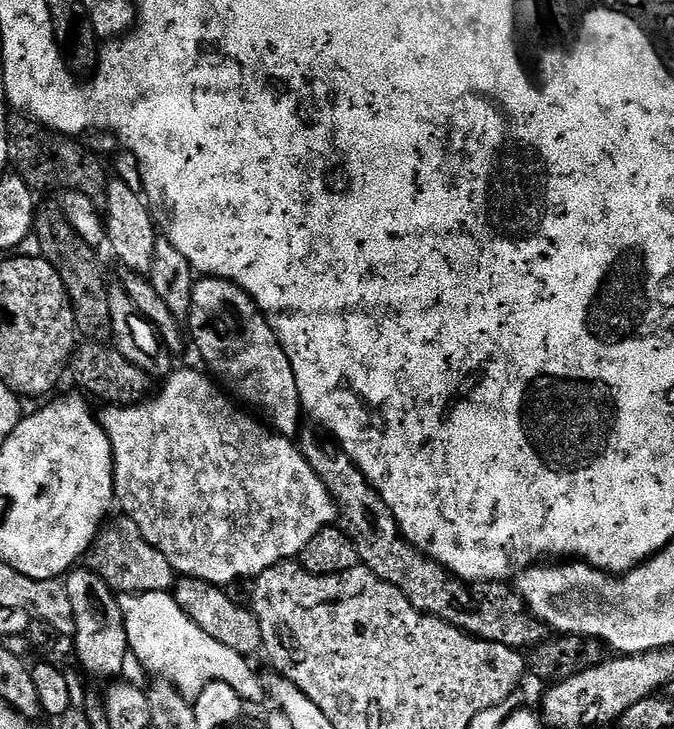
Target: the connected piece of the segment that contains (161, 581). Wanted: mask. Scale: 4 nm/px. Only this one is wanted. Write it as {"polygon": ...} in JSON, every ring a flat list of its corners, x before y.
{"polygon":[[121,519,121,524,109,523,92,542,86,553,87,567,103,578,116,594,138,592,167,592,173,587,174,573,170,562,146,538,131,520]]}

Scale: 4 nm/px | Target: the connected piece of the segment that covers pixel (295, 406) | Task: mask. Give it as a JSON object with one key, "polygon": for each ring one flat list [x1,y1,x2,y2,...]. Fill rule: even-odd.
{"polygon":[[197,279,192,286,192,301,186,323,192,331,192,340,204,359,203,367,241,405,249,404,244,406,267,421,279,435,292,438,301,431,300,395,284,348,276,337,275,330,268,324,268,319,238,285,230,280]]}

